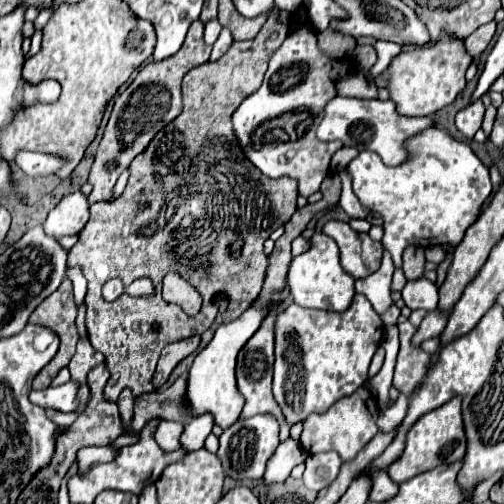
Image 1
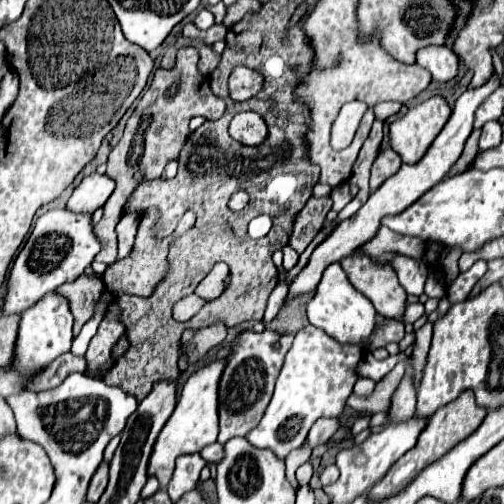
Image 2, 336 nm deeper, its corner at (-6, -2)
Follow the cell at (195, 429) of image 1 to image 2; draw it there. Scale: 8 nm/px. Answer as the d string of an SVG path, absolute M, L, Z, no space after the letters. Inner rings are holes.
M190 453L190 455L178 457L174 475L166 487L172 501L178 501L182 497L182 493L194 489L196 481L200 479L200 471L204 465L206 465L206 461L202 461L200 453Z

